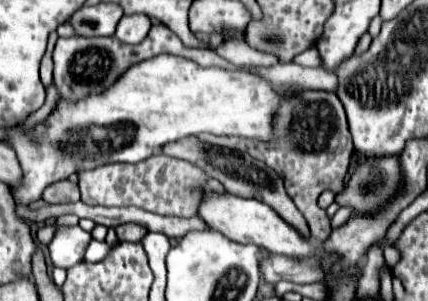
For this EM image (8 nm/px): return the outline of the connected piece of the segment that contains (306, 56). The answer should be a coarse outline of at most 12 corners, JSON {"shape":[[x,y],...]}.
{"shape":[[315,47],[299,53],[293,63],[321,67],[323,61]]}

